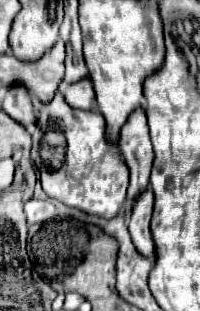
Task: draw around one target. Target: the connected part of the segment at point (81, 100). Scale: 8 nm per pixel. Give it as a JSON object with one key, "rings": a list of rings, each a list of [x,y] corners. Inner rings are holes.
{"rings":[[[82,78],[80,82],[74,82],[74,84],[66,86],[64,98],[72,108],[92,110],[92,106],[94,106],[94,88],[92,88],[90,78]]]}

